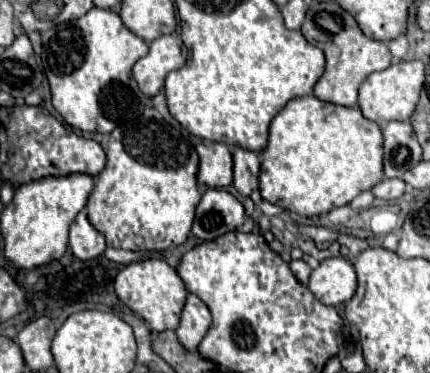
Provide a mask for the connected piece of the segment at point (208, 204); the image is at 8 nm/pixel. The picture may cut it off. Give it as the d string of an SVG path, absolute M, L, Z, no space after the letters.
M208 188L196 208L192 234L198 240L214 240L236 230L244 222L244 206L226 190Z

